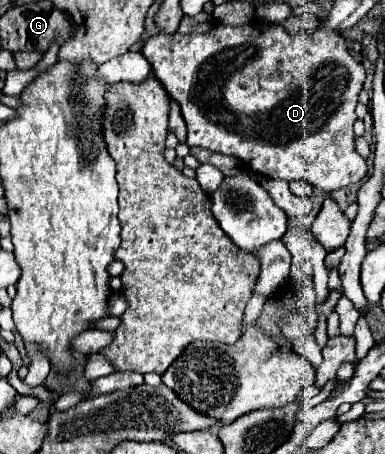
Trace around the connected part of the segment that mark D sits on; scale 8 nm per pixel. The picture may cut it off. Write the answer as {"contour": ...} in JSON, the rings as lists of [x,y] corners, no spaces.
{"contour":[[[215,23],[213,29],[209,33],[195,33],[195,35],[181,35],[181,33],[173,33],[173,35],[155,35],[151,39],[147,39],[145,43],[145,59],[151,63],[153,67],[153,75],[157,79],[161,79],[165,91],[179,103],[181,107],[181,115],[187,123],[187,145],[189,147],[203,147],[209,151],[217,151],[223,155],[231,155],[237,157],[245,163],[245,167],[265,175],[265,177],[273,177],[273,179],[285,179],[285,181],[295,181],[295,179],[305,179],[309,181],[313,187],[325,191],[327,195],[335,189],[347,187],[351,183],[359,183],[365,175],[367,175],[367,163],[365,159],[355,151],[355,135],[353,135],[353,123],[357,119],[355,115],[355,107],[357,107],[357,97],[359,91],[363,89],[363,81],[365,81],[365,69],[359,61],[353,59],[353,55],[347,49],[347,43],[343,39],[343,35],[339,33],[327,33],[321,29],[315,31],[307,31],[307,33],[299,33],[299,35],[289,35],[281,25],[269,25],[269,23],[247,23],[241,27],[227,27],[221,23]]]}

